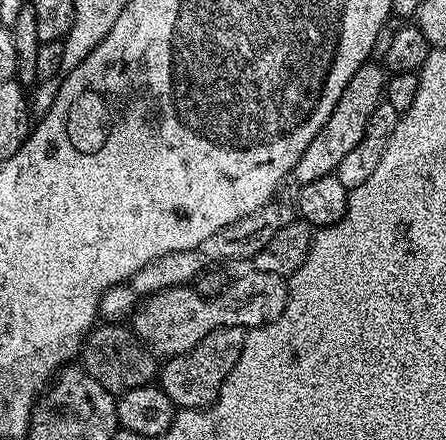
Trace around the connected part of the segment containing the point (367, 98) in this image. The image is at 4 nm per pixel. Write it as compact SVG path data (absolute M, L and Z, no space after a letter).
M367 61L358 68L356 75L352 75L352 79L348 79L348 87L344 87L332 115L328 115L324 127L320 127L316 139L304 147L304 155L300 155L292 174L299 186L337 174L341 161L351 153L352 147L356 147L356 143L360 143L360 139L364 139L368 119L372 119L372 111L376 111L378 104L384 100L388 80L387 70L379 62L378 66L376 61Z

